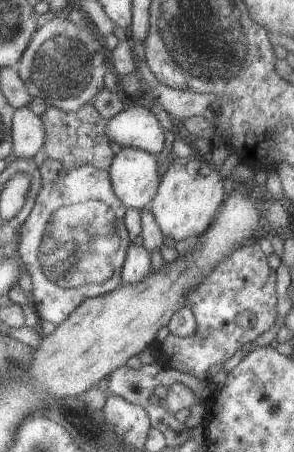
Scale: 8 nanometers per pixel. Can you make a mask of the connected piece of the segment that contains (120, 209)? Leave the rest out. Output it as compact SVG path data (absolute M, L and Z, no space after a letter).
M48 158L42 165L44 186L32 216L21 229L20 251L33 277L34 308L41 320L61 326L87 298L105 295L122 286L122 267L132 239L126 228L127 207L114 192L108 170L85 164L69 169L62 161Z

